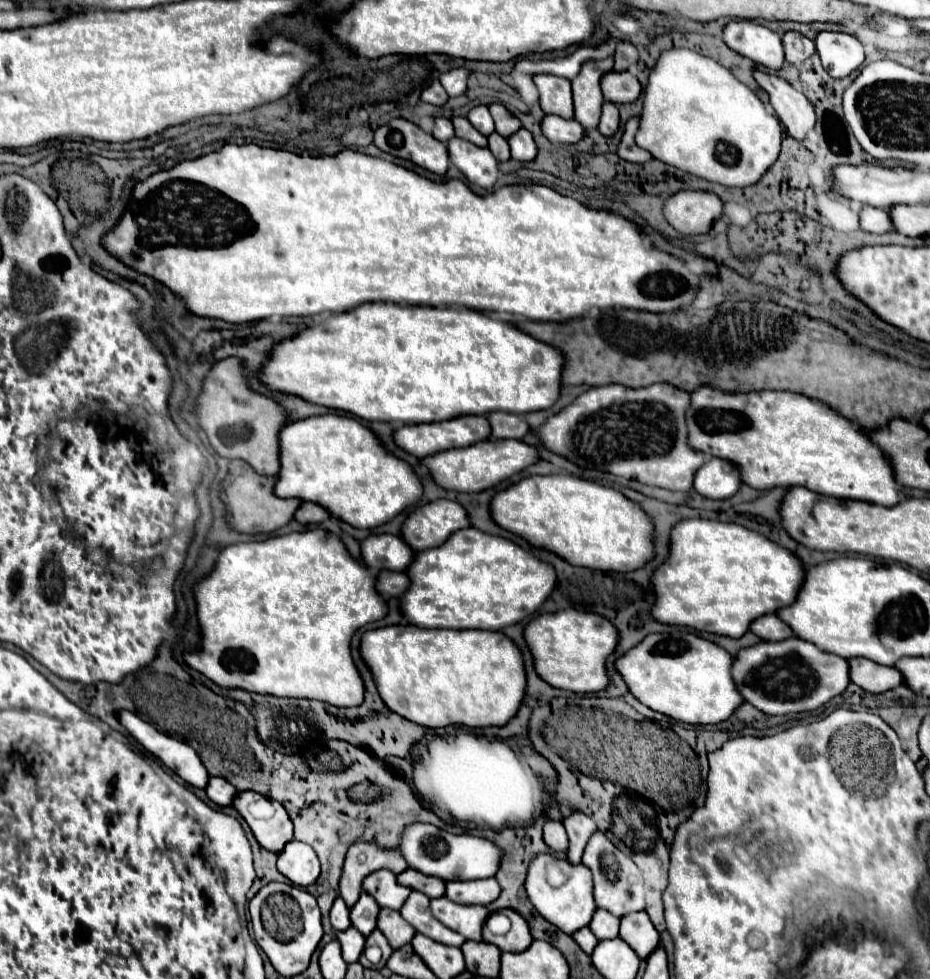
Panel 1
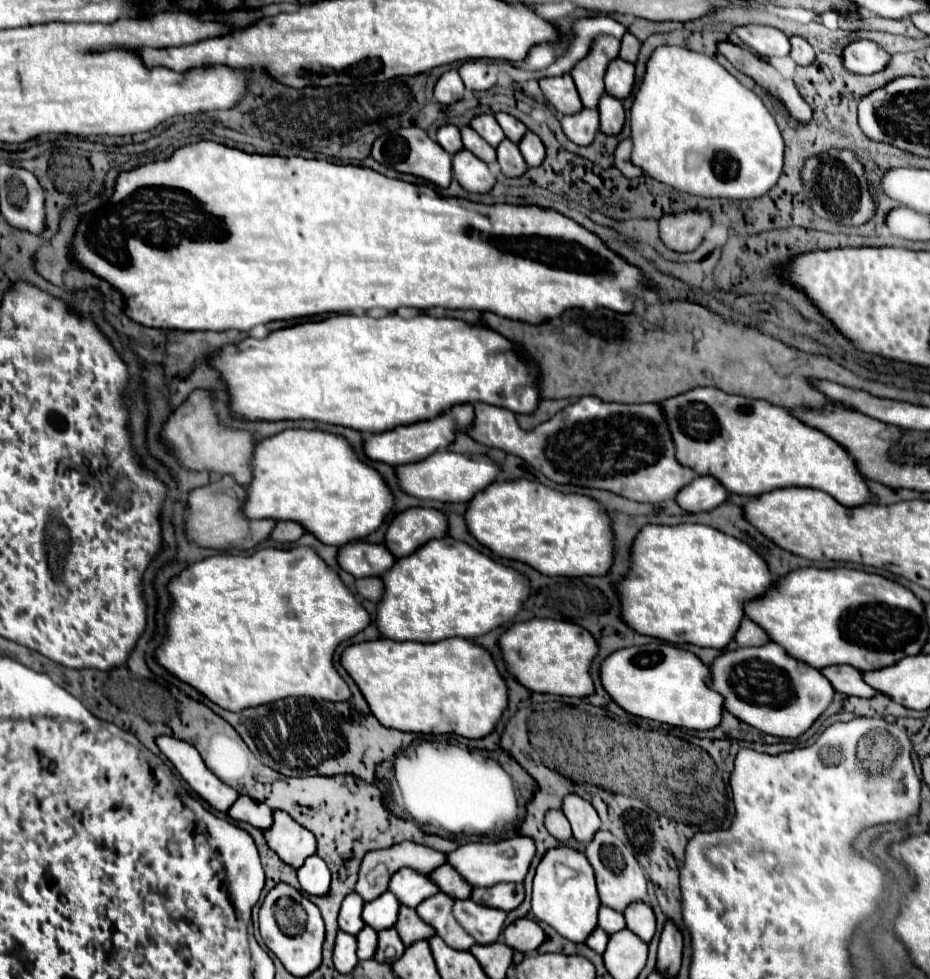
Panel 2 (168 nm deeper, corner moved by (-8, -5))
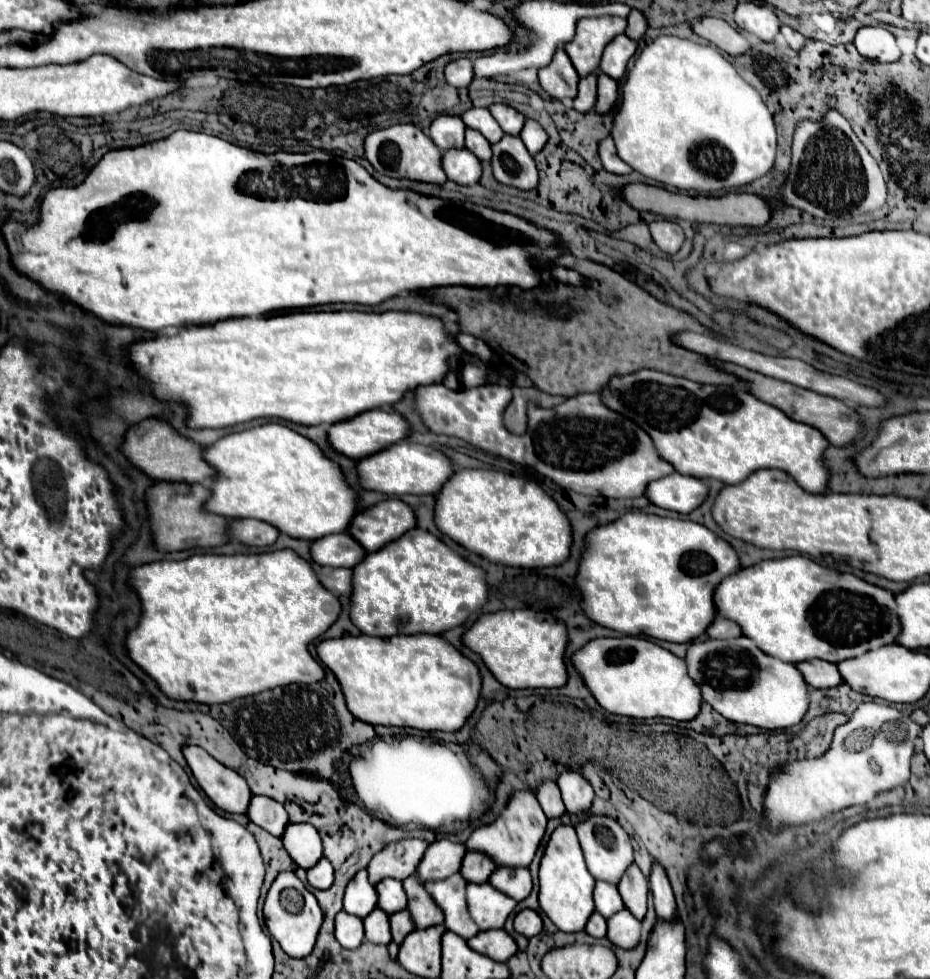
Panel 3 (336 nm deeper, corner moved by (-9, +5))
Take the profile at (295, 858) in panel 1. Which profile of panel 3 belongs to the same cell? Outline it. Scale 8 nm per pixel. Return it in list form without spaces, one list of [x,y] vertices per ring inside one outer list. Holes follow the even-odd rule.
[[[321,857],[309,871],[307,871],[307,881],[311,887],[317,889],[329,889],[333,883],[333,865]]]

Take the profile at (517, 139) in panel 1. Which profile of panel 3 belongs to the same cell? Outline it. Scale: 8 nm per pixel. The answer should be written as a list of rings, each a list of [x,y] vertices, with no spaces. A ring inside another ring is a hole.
[[[527,119],[525,121],[525,127],[519,135],[523,141],[525,141],[525,147],[529,149],[529,153],[539,153],[539,149],[545,147],[545,141],[547,141],[547,133],[545,129],[541,129],[541,125],[533,119]]]

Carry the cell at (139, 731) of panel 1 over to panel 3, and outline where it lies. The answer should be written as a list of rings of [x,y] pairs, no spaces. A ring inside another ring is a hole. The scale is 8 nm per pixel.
[[[183,745],[183,755],[199,787],[219,809],[229,813],[245,813],[251,789],[239,773],[227,769],[197,745]]]

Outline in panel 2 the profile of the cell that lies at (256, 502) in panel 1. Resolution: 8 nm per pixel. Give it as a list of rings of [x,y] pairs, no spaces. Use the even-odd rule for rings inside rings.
[[[224,475],[220,481],[192,489],[188,493],[188,503],[186,503],[186,519],[184,519],[184,531],[186,539],[190,543],[196,543],[198,547],[208,547],[208,549],[240,549],[248,551],[256,547],[262,539],[266,539],[276,525],[276,521],[270,519],[242,519],[240,507],[244,503],[246,491],[240,487],[230,475]]]

